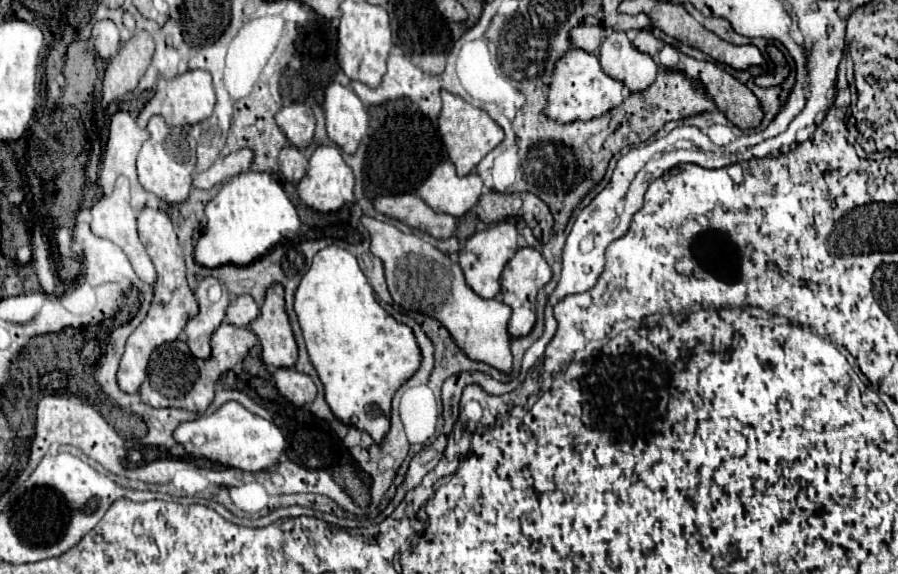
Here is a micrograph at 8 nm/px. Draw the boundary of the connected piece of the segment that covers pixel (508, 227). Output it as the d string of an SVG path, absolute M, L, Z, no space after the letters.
M499 222L499 224L493 224L481 232L475 232L465 248L459 252L459 264L461 264L461 270L465 274L465 280L467 284L471 286L471 290L475 294L479 294L481 298L495 298L501 290L499 286L499 278L501 278L501 272L507 264L507 260L513 258L513 254L517 252L517 228L513 222Z

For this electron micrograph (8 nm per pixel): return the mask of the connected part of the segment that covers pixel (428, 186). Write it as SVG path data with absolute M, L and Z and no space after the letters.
M445 160L431 172L427 182L423 182L419 196L427 202L427 206L431 206L431 210L459 218L477 204L481 188L483 182L477 172L459 178L455 174L455 166Z

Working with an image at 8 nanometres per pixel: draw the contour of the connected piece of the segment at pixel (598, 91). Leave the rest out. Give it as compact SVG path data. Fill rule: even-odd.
M573 48L567 54L563 54L563 58L559 58L559 62L555 64L551 84L547 90L547 106L543 108L543 114L559 124L569 124L577 120L587 122L617 108L623 102L623 98L625 98L623 84L609 78L601 70L597 56Z

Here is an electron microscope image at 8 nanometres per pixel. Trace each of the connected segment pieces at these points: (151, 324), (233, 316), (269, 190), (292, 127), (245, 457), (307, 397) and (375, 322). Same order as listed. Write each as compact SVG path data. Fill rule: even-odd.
M143 208L139 214L139 238L147 246L147 252L157 268L157 284L155 284L155 298L151 302L151 308L149 308L145 320L127 338L125 354L119 364L117 380L119 380L121 390L125 390L125 392L139 390L139 386L143 384L143 378L147 378L147 364L149 364L151 352L155 348L159 348L161 344L177 340L179 332L185 328L185 324L197 314L197 300L185 280L183 248L177 240L177 234L173 230L169 216L155 208Z
M249 294L237 296L227 308L227 322L231 322L233 326L249 326L257 316L259 316L259 306Z
M243 172L243 174L237 174L231 180L227 180L221 186L221 190L217 192L217 196L213 200L209 200L209 204L205 206L205 216L207 216L205 232L195 246L195 262L205 268L217 268L217 266L225 266L225 264L247 266L253 260L257 260L259 256L263 256L275 244L287 240L291 234L297 234L299 224L301 224L297 210L291 204L291 200L287 198L287 194L283 192L283 188L265 172Z
M295 102L291 106L281 108L275 114L275 122L281 128L281 132L289 138L289 142L293 142L299 150L311 144L315 132L315 116L305 104Z
M225 402L217 412L209 416L181 422L173 432L173 438L193 456L221 462L225 466L247 472L267 470L277 462L279 454L285 448L283 432L273 422L267 422L265 418L245 410L239 402Z
M277 368L273 378L275 378L279 394L293 406L309 404L317 396L317 388L313 380L307 374L297 372L295 368Z
M327 246L315 254L311 268L297 288L295 314L303 332L309 360L323 382L325 400L331 412L343 424L365 430L379 444L389 430L391 398L395 390L413 376L421 362L421 352L411 328L399 324L379 306L371 284L357 264L357 258L339 246Z

